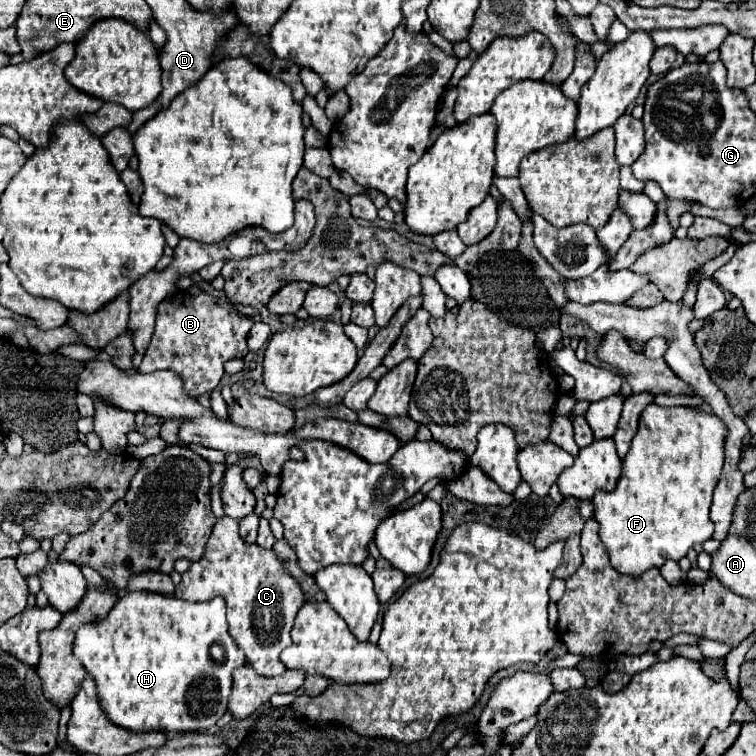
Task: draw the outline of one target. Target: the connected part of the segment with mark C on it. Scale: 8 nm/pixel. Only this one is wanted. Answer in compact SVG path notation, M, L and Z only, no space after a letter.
M223 517L215 523L213 533L209 537L209 543L205 545L205 553L199 561L191 563L189 571L183 573L181 583L175 587L177 599L201 603L201 601L211 601L217 595L227 601L227 621L229 621L229 633L235 639L237 647L245 651L245 661L255 669L255 673L263 677L277 677L285 671L285 665L279 661L279 653L289 647L291 643L291 627L295 621L297 611L303 607L303 595L301 587L285 575L283 563L277 563L277 555L273 551L265 551L259 545L247 545L241 535L239 535L239 523L235 519Z

